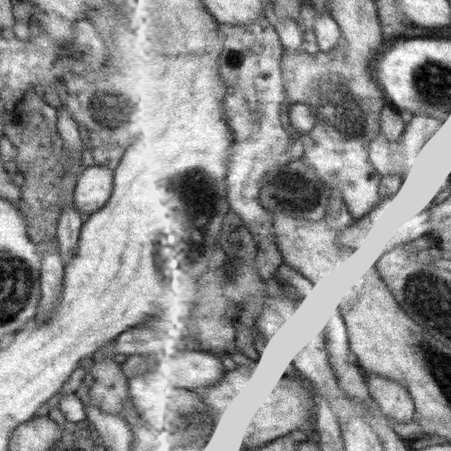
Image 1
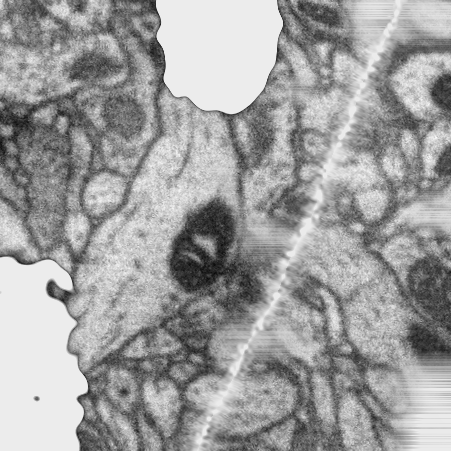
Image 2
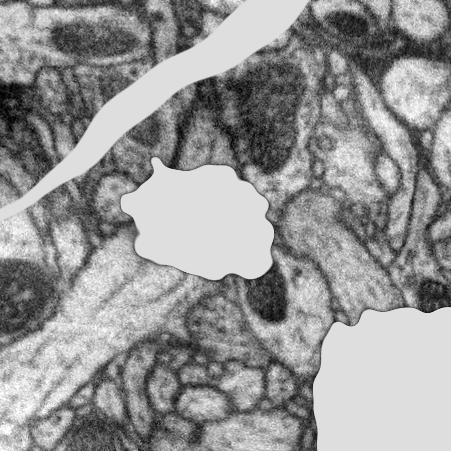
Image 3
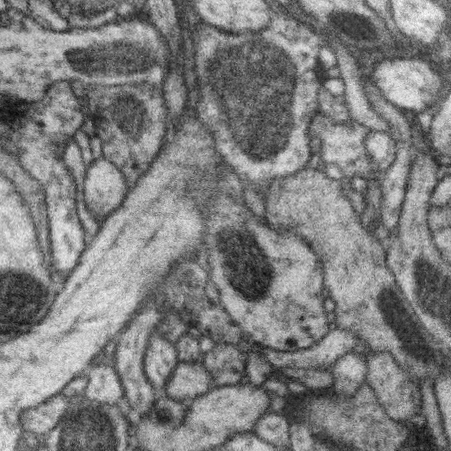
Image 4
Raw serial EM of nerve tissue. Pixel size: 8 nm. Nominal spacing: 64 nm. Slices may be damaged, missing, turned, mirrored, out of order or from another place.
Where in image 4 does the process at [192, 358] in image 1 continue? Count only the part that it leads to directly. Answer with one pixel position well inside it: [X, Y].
[186, 381]

